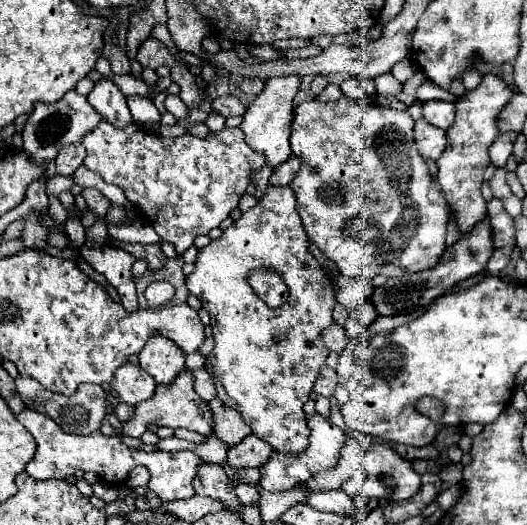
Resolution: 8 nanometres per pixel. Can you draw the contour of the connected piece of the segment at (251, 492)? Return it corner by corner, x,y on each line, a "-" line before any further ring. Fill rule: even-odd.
232,482
234,492
242,504
258,504
258,490
246,482

